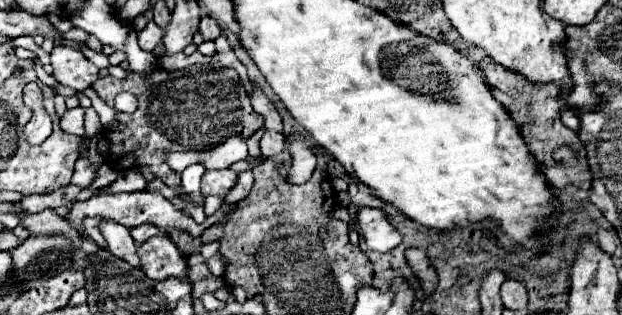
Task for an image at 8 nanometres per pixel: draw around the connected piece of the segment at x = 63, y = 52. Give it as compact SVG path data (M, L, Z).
M58 44L52 50L54 78L74 90L86 90L98 80L98 68L74 46Z

